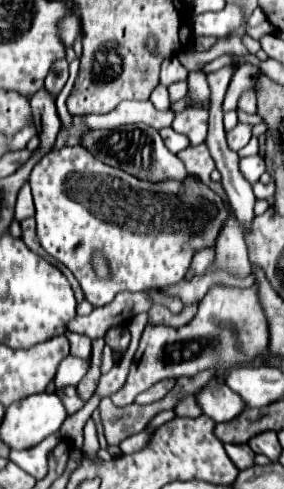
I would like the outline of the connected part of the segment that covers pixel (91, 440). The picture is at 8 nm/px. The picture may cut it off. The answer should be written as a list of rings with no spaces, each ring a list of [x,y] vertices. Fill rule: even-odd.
[[[88,421],[84,427],[84,453],[98,453],[98,437],[96,437],[96,427],[94,421]]]

